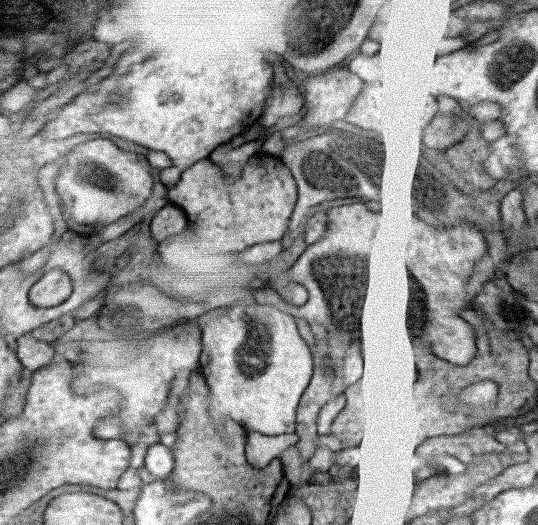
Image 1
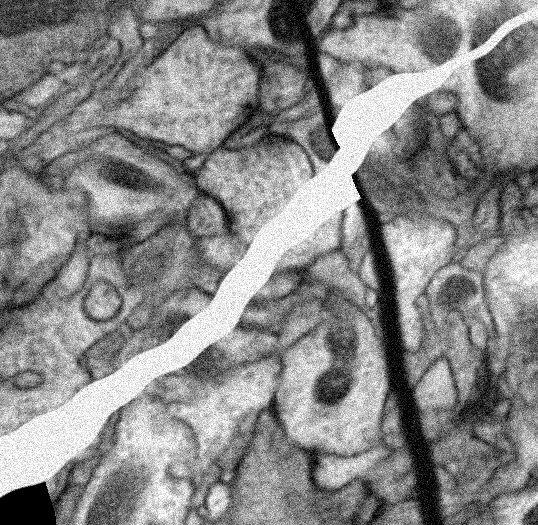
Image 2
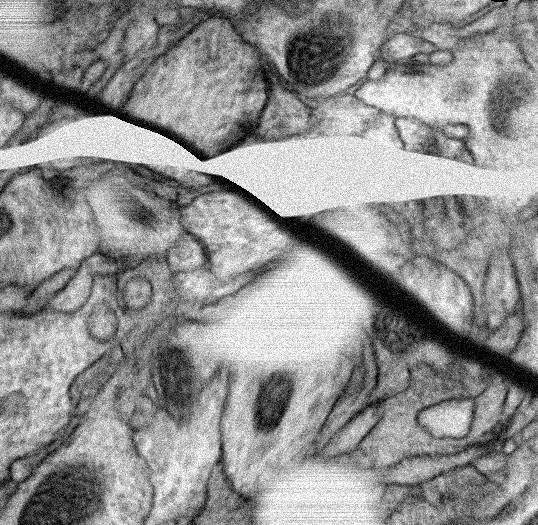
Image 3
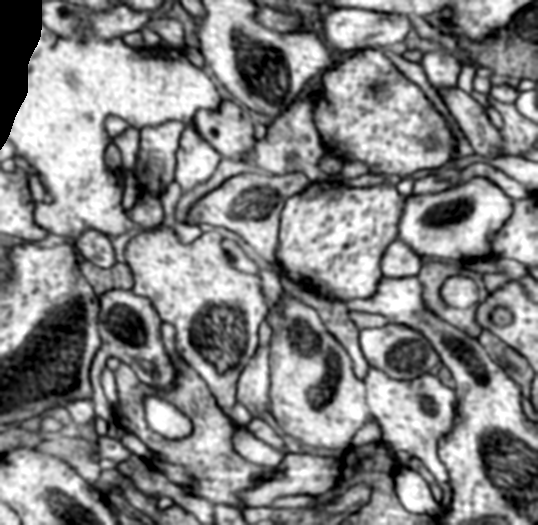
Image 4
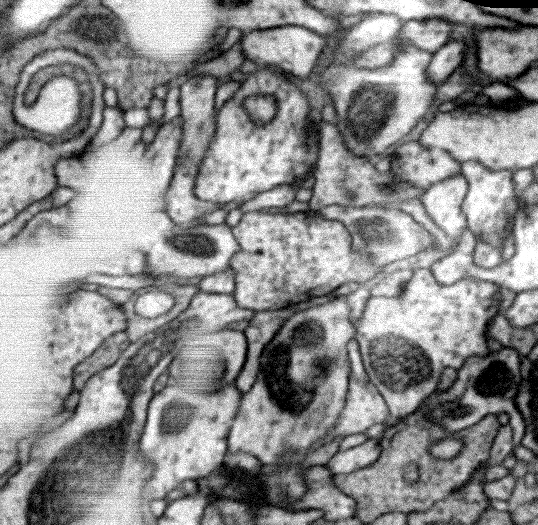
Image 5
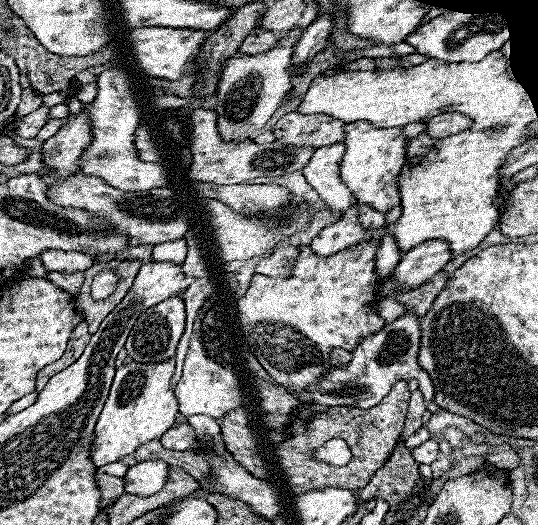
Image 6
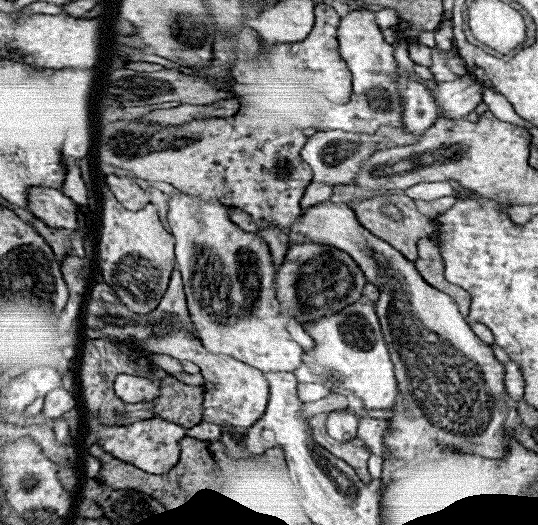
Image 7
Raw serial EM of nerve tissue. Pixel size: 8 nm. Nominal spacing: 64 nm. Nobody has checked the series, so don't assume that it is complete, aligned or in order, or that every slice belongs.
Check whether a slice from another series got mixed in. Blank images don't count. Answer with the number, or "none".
none

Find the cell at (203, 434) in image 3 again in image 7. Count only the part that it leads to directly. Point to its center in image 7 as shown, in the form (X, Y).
(347, 343)

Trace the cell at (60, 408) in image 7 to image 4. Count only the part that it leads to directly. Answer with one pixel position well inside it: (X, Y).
(113, 450)

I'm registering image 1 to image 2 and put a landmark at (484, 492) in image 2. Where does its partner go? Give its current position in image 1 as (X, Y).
(492, 487)

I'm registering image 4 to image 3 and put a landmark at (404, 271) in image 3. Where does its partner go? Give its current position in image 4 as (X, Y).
(181, 236)

